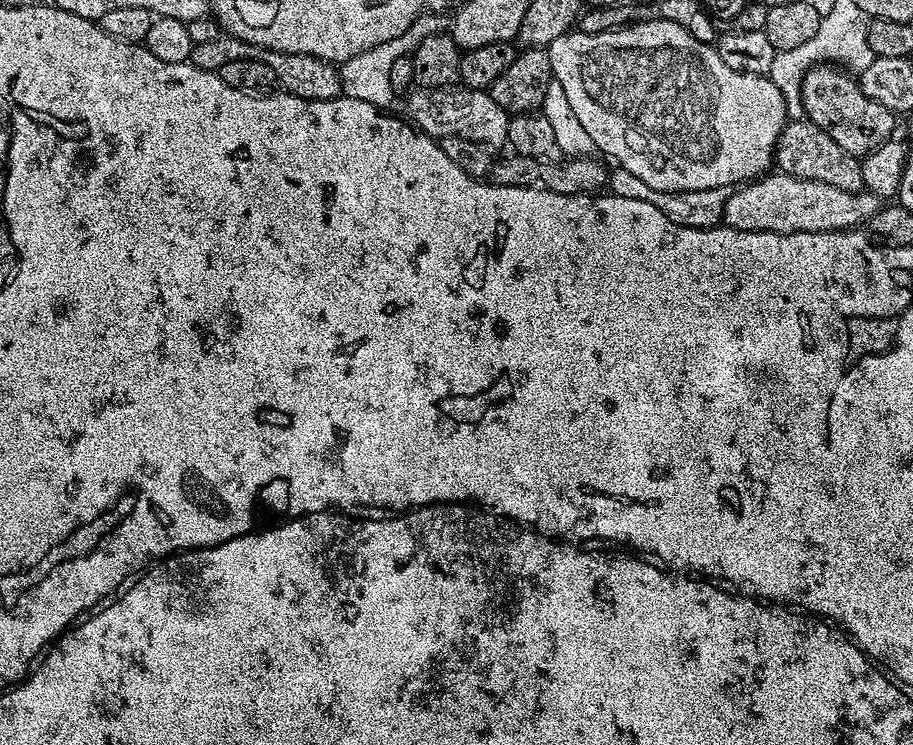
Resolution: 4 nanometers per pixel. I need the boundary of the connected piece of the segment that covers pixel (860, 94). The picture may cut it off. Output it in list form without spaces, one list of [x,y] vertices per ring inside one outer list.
[[[820,63],[809,69],[805,75],[801,98],[807,119],[818,125],[842,150],[857,158],[863,158],[873,152],[882,142],[893,139],[897,113],[892,112],[882,102],[874,102],[860,88],[859,79],[849,74],[843,67],[831,63]]]

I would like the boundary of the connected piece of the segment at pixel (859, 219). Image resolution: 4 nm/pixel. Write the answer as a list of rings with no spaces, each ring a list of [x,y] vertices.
[[[776,170],[737,187],[724,207],[723,223],[734,230],[751,232],[843,232],[859,229],[881,207],[881,197],[870,191],[842,190],[842,186],[830,186],[830,182],[794,178],[789,172]]]

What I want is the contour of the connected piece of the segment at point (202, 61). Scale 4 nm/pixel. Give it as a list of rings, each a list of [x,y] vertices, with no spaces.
[[[227,34],[213,38],[210,42],[194,44],[190,63],[207,72],[219,72],[222,66],[226,66],[226,62],[238,62],[238,58],[254,58],[266,62],[266,66],[270,66],[270,70],[274,70],[279,87],[283,91],[289,92],[291,96],[307,100],[333,100],[335,96],[341,95],[340,73],[327,60],[319,60],[310,54],[275,52]]]

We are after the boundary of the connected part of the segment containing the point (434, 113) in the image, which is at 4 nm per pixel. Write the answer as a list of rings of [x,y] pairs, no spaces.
[[[459,83],[447,88],[417,87],[408,96],[408,112],[411,123],[427,136],[461,136],[475,144],[482,144],[489,150],[508,144],[509,113],[498,102],[494,102],[491,91],[483,88],[466,88]]]

